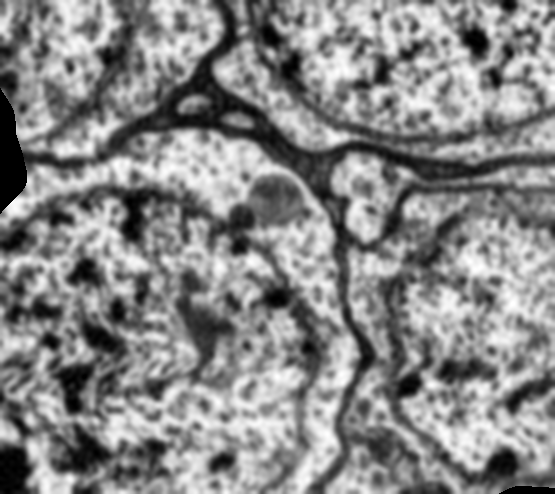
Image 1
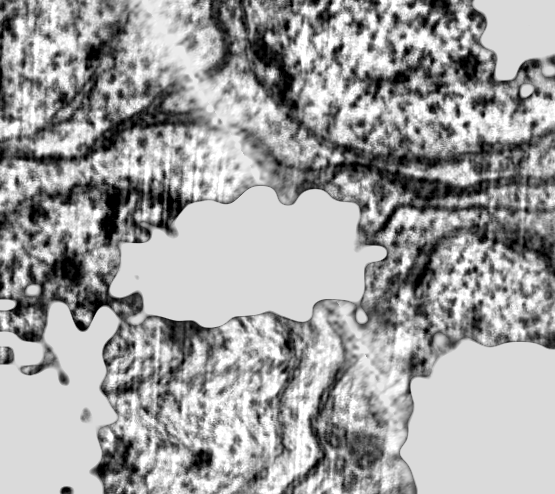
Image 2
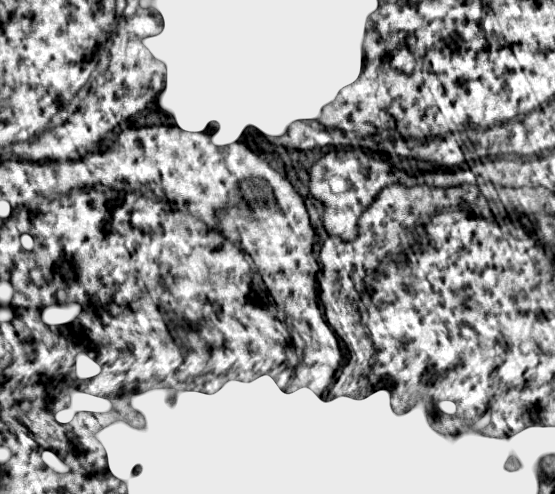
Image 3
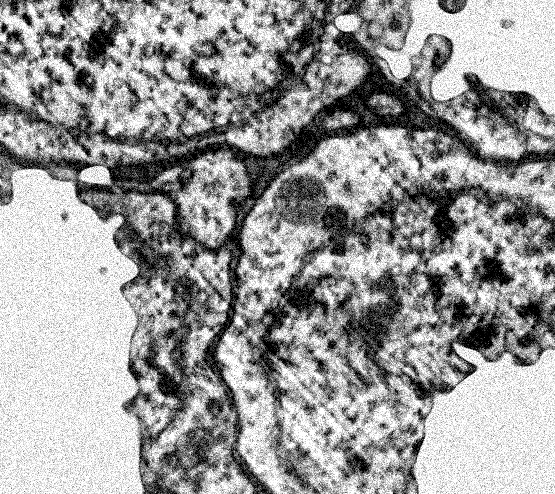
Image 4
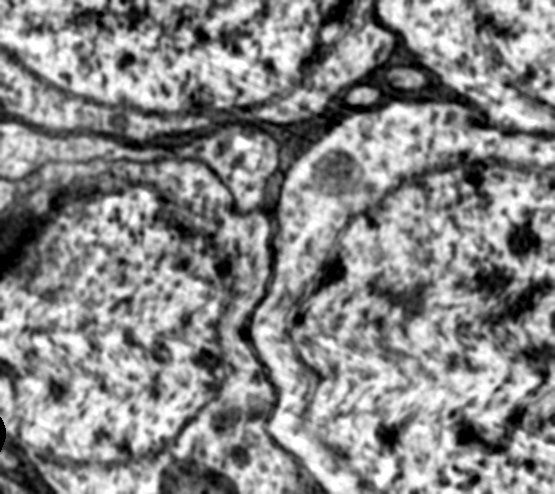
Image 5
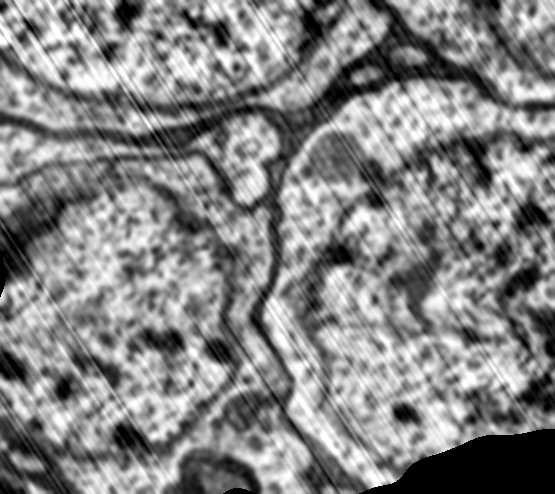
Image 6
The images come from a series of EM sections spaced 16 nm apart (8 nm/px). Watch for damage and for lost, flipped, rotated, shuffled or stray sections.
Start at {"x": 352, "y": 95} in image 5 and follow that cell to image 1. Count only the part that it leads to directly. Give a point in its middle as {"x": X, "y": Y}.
{"x": 235, "y": 119}

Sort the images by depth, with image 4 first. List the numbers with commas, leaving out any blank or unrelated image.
4, 1, 6, 2, 3, 5

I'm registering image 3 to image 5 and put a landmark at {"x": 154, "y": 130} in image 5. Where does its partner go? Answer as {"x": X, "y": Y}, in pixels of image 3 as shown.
{"x": 434, "y": 154}

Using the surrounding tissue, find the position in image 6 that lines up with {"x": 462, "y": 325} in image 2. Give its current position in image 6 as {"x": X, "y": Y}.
{"x": 144, "y": 274}

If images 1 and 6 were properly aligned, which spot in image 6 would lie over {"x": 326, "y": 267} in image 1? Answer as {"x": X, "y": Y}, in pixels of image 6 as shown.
{"x": 290, "y": 227}

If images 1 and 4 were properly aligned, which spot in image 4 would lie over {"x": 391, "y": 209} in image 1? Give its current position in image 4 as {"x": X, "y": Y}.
{"x": 185, "y": 210}

